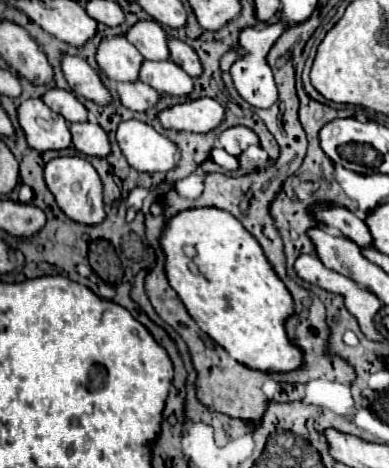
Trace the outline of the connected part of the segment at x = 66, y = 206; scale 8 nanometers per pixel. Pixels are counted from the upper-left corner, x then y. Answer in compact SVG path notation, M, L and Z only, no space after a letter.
M56 157L44 167L44 181L54 195L58 207L72 219L84 225L100 223L104 219L104 201L102 201L102 183L96 169L84 157Z

